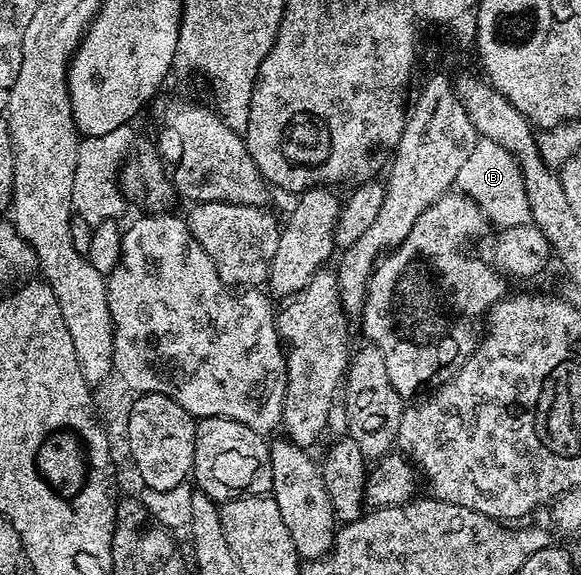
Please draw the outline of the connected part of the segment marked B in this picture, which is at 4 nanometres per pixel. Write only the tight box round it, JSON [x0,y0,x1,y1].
[455,139,532,229]

